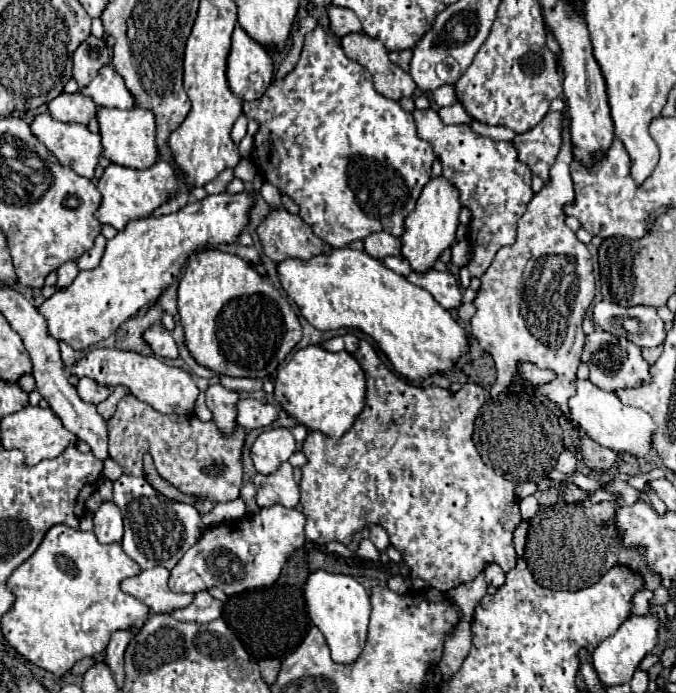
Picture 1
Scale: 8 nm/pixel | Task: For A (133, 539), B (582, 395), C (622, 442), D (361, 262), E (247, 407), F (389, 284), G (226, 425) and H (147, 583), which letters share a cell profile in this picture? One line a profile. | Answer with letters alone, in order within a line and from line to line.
A
B C
D F
E
G
H

